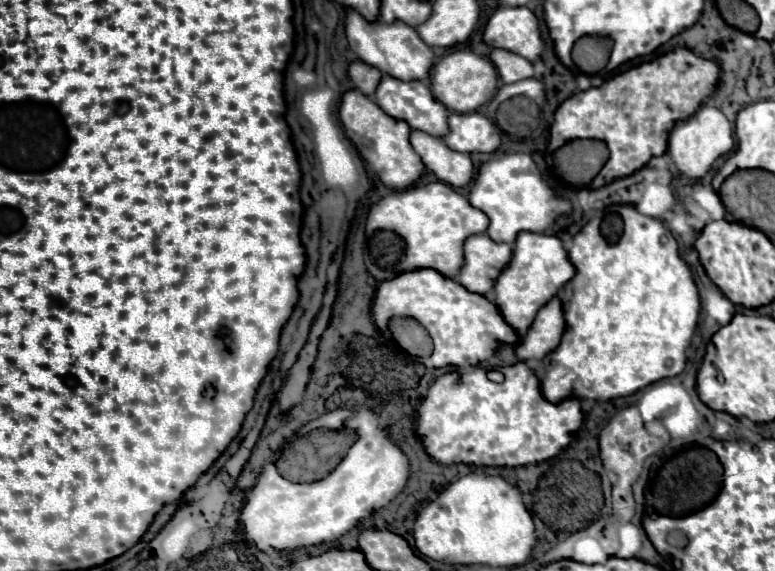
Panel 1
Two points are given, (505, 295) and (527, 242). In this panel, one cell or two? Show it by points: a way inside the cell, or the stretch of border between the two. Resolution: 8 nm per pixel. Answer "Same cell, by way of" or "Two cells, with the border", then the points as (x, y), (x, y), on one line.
Same cell, by way of (515, 271)

